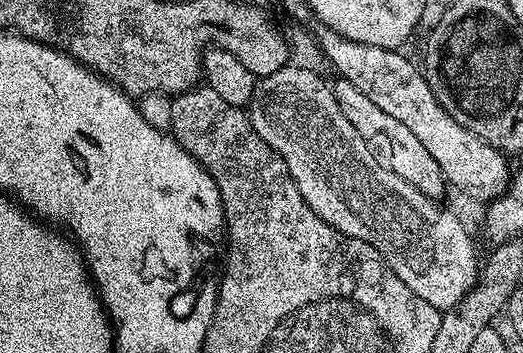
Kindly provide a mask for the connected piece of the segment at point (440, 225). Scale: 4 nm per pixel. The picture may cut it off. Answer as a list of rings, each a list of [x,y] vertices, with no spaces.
[[[290,65],[270,75],[260,76],[257,79],[257,88],[253,90],[253,96],[247,105],[247,114],[251,125],[255,129],[255,133],[271,150],[279,153],[279,157],[283,157],[283,161],[299,189],[299,193],[303,197],[303,201],[307,201],[309,208],[323,221],[327,221],[327,225],[331,225],[339,233],[343,233],[352,239],[363,241],[376,249],[383,257],[383,261],[387,261],[387,265],[393,270],[395,277],[399,277],[399,281],[403,281],[403,285],[407,285],[407,289],[411,289],[411,293],[416,293],[416,295],[423,297],[423,301],[427,301],[427,305],[435,305],[438,311],[444,313],[449,308],[455,306],[477,284],[479,278],[479,259],[477,263],[477,251],[473,248],[473,239],[469,236],[468,229],[451,212],[444,211],[441,208],[442,204],[438,200],[419,193],[419,189],[415,189],[415,185],[411,185],[403,177],[391,173],[391,169],[387,169],[374,157],[367,145],[367,141],[363,141],[363,137],[359,137],[358,131],[355,130],[355,125],[351,125],[351,121],[347,121],[347,117],[339,109],[339,103],[335,101],[332,86],[328,82],[324,83],[311,68]]]

